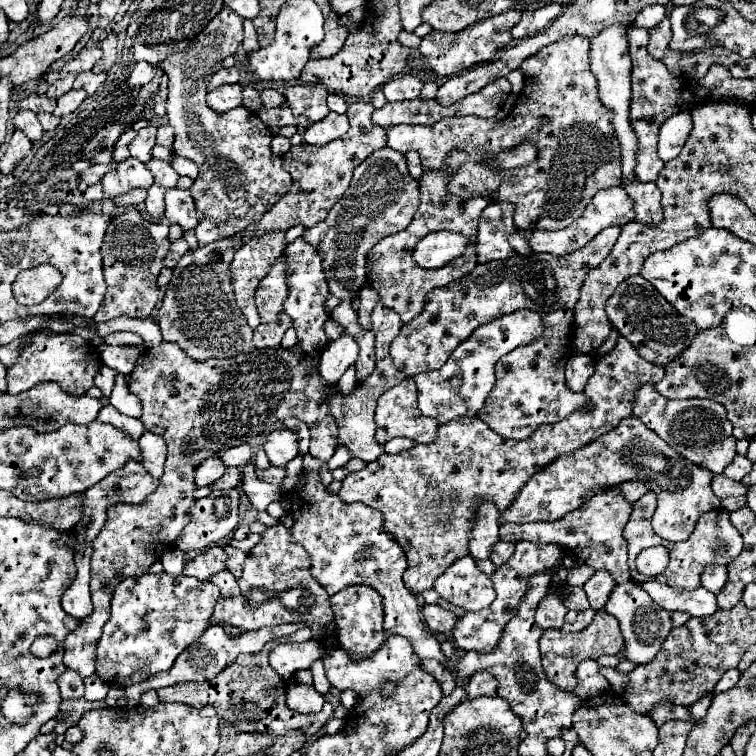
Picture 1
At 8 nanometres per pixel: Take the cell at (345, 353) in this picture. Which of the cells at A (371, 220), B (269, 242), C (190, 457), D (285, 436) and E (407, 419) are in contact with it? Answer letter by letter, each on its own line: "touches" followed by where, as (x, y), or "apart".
A: touches (355, 344)
B: apart
C: touches (324, 379)
D: apart
E: apart

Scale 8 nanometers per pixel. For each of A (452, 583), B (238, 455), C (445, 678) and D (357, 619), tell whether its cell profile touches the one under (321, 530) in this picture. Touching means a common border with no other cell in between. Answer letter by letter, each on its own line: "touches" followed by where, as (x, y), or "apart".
A: apart
B: apart
C: touches (434, 659)
D: touches (376, 591)

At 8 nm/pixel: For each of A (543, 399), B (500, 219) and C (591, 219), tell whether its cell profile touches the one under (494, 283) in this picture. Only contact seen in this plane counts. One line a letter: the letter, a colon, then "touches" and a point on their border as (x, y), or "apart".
A: touches (558, 309)
B: touches (496, 259)
C: touches (579, 247)

